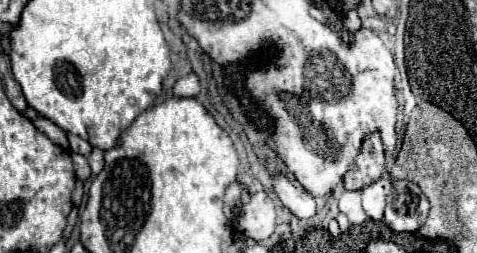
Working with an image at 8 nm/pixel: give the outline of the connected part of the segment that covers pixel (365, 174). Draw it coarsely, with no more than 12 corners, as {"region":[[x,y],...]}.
{"region":[[372,133],[346,173],[344,189],[360,191],[384,171],[384,147]]}

